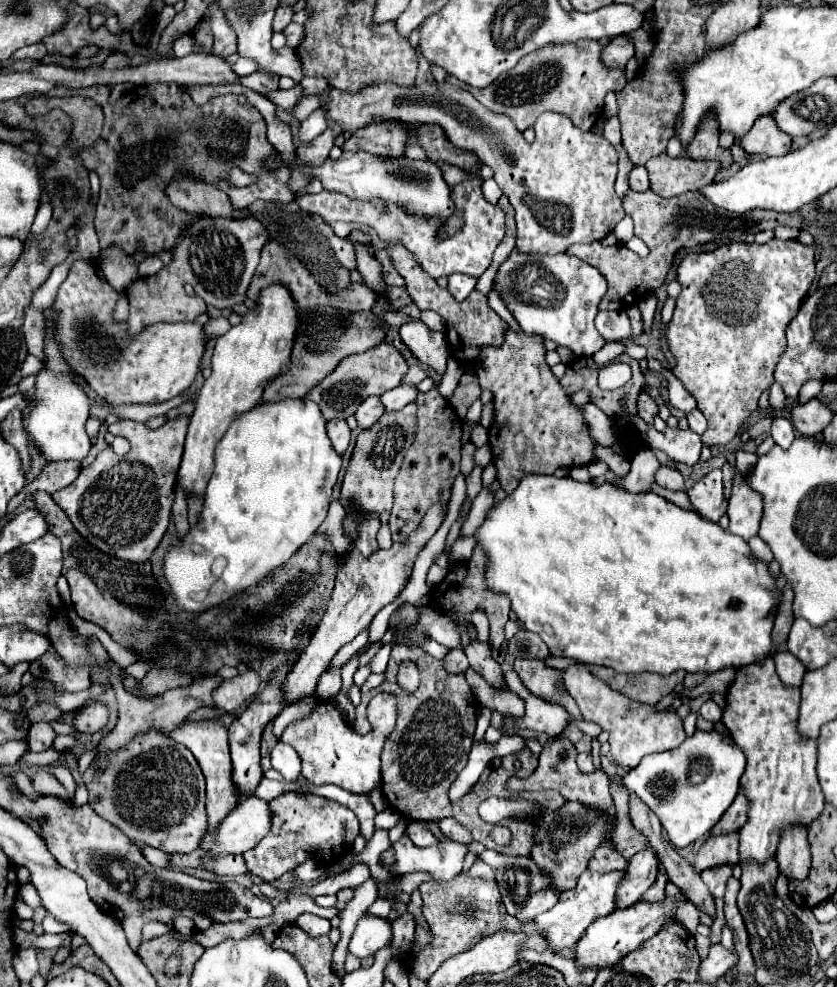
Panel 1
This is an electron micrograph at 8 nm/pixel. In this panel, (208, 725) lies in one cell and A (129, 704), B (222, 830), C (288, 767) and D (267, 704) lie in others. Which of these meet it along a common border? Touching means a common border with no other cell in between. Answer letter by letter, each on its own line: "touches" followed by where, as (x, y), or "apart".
A: touches (173, 727)
B: touches (226, 814)
C: apart
D: touches (231, 765)

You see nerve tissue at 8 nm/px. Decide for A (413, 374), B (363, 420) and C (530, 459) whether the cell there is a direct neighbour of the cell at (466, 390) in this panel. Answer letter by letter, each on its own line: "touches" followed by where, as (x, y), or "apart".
A: apart
B: apart
C: touches (478, 381)

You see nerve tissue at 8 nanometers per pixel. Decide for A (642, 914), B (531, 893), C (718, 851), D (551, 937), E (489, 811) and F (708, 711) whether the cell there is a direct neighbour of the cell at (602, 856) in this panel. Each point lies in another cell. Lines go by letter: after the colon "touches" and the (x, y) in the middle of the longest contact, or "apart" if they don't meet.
A: apart
B: apart
C: apart
D: touches (604, 873)
E: touches (593, 854)
F: apart

